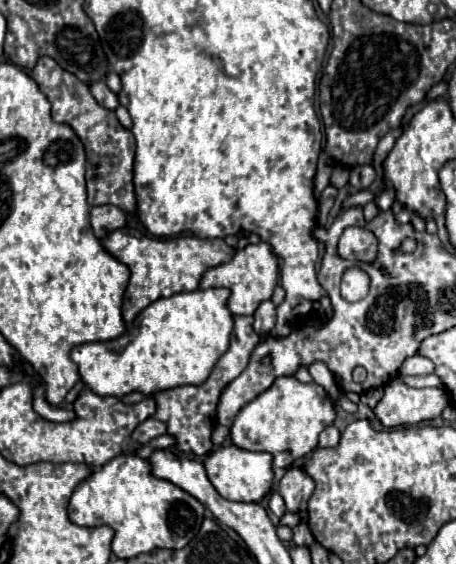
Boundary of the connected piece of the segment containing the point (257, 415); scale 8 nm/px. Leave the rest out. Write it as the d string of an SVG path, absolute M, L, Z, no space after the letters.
M278 378L272 388L238 412L232 424L232 442L244 450L272 454L276 468L290 468L318 446L320 432L332 424L334 416L334 404L318 384L300 384L296 378Z

